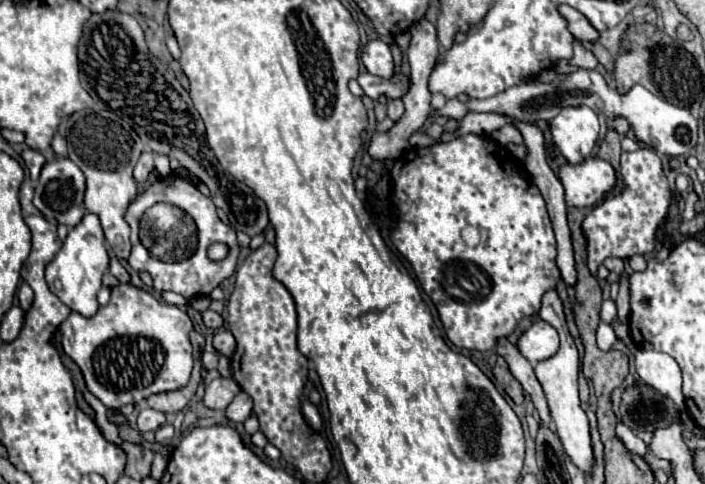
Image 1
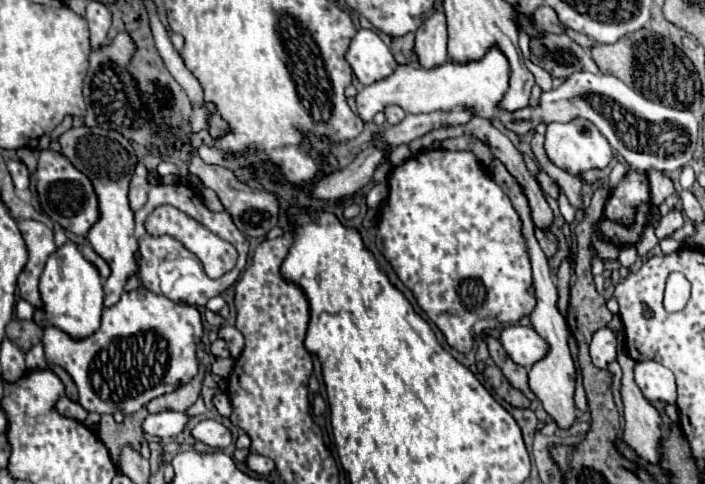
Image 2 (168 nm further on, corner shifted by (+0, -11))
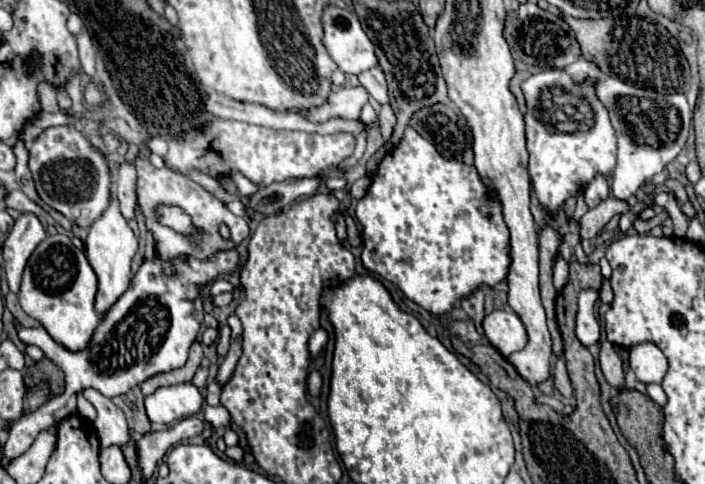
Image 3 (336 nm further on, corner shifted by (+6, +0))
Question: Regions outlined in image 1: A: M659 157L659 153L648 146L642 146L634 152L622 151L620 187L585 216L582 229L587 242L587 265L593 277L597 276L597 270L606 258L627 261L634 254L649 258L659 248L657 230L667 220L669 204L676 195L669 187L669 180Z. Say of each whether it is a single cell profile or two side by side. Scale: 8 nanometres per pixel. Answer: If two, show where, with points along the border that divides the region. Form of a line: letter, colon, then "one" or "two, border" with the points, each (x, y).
A: one

